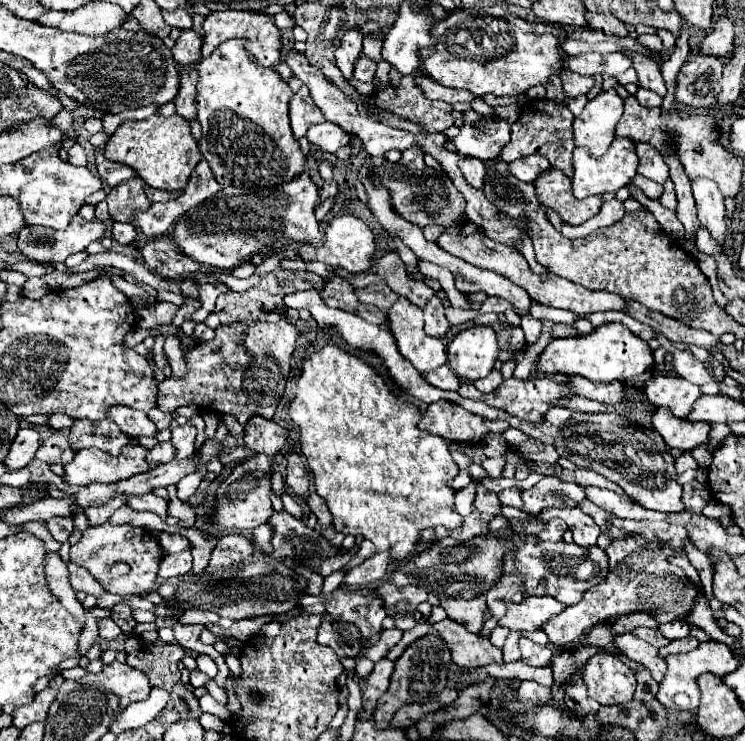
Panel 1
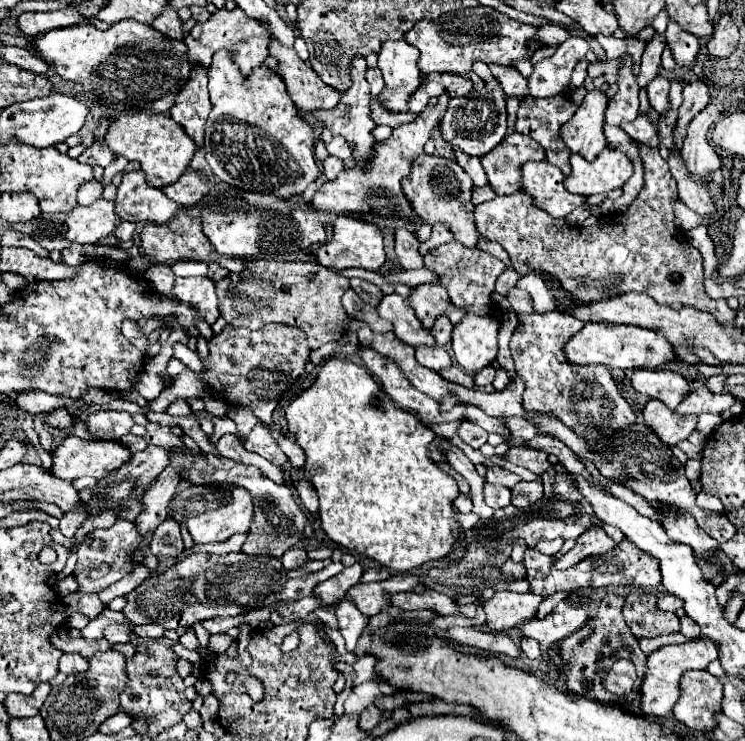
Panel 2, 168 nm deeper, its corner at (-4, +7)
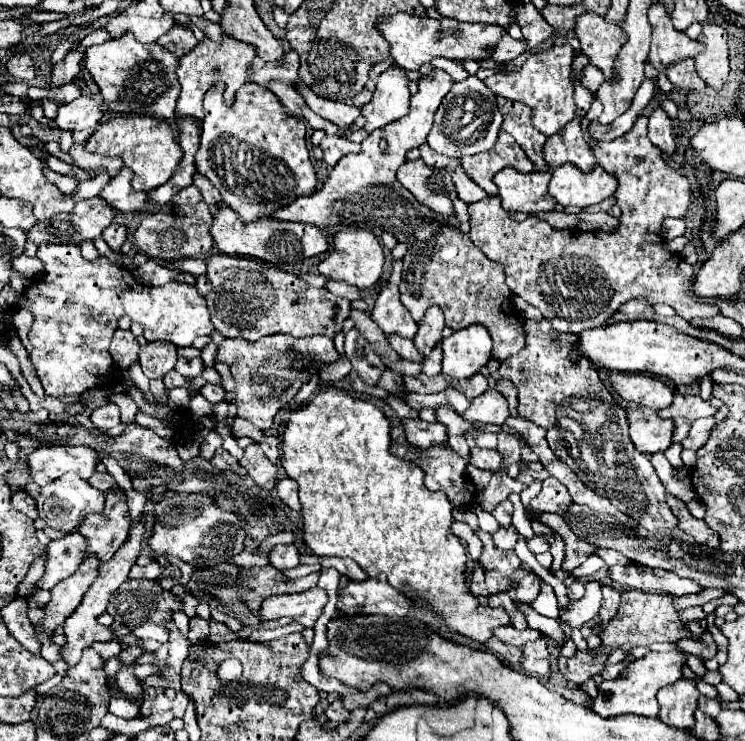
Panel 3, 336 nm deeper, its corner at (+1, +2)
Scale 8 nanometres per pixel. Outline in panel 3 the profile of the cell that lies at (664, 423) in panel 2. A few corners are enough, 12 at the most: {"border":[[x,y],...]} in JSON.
{"border":[[626,404],[630,438],[642,454],[672,444],[674,422]]}

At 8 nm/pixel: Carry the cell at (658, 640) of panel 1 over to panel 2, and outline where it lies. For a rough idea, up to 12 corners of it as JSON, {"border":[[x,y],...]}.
{"border":[[629,593],[623,617],[637,639],[681,629],[655,593]]}

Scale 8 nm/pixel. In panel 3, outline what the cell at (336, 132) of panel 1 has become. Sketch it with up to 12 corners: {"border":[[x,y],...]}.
{"border":[[324,136],[324,160],[330,168],[346,154],[360,152],[348,138]]}

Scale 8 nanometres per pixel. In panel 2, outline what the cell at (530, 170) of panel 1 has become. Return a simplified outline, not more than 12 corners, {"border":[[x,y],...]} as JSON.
{"border":[[509,133],[481,157],[495,195],[521,189],[521,165],[545,151],[521,133]]}

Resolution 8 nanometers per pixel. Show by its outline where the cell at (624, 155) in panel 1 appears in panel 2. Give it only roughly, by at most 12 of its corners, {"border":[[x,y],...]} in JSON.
{"border":[[603,149],[593,163],[571,155],[565,187],[575,195],[623,187],[633,165]]}

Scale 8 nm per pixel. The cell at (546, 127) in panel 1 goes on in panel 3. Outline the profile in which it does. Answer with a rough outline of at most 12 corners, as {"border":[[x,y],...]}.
{"border":[[498,98],[502,130],[524,148],[536,170],[544,162],[546,134],[532,126],[532,110]]}

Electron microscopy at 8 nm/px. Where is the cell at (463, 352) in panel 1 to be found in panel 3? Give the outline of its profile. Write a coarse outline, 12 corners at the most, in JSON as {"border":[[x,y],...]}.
{"border":[[480,324],[442,340],[442,374],[468,380],[490,362]]}

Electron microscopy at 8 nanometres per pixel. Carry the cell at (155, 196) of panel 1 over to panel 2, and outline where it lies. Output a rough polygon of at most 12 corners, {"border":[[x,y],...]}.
{"border":[[185,171],[163,193],[181,205],[195,205],[209,193],[209,181]]}

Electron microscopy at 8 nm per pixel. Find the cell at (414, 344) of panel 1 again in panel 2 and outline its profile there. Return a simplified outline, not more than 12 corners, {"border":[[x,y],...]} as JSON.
{"border":[[385,295],[377,307],[407,345],[433,345],[405,297]]}

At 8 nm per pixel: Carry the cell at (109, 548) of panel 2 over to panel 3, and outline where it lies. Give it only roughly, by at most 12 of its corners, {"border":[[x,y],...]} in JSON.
{"border":[[84,558],[80,568],[52,588],[44,630],[56,630],[82,602],[102,562]]}

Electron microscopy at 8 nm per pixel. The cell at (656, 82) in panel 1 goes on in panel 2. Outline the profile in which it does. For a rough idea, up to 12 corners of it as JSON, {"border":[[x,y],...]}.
{"border":[[657,77],[649,83],[651,107],[665,115],[669,111],[669,81]]}

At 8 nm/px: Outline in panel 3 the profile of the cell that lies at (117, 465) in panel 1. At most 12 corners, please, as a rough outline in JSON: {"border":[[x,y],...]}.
{"border":[[44,446],[28,462],[46,486],[70,470],[88,480],[100,454],[88,446]]}

